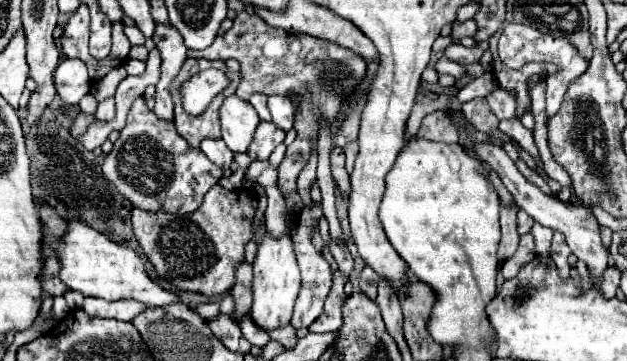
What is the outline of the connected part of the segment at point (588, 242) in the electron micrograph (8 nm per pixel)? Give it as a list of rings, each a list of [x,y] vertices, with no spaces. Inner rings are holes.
[[[482,141],[482,143],[474,143],[472,147],[474,147],[474,153],[476,153],[486,165],[490,165],[490,169],[494,169],[494,171],[500,175],[502,183],[504,183],[506,189],[512,193],[514,203],[518,203],[520,209],[524,209],[530,217],[534,217],[536,223],[540,223],[540,225],[544,225],[544,227],[550,227],[550,229],[554,229],[554,231],[564,233],[570,251],[572,251],[580,261],[584,261],[584,263],[588,265],[588,269],[590,269],[590,273],[592,273],[594,277],[600,277],[602,271],[604,271],[606,265],[608,265],[608,249],[602,245],[600,225],[598,225],[596,217],[592,215],[592,211],[586,209],[586,207],[582,207],[582,205],[566,207],[566,205],[560,203],[558,199],[552,199],[552,197],[548,197],[546,193],[542,193],[536,185],[528,183],[528,181],[522,177],[522,173],[516,169],[514,161],[506,155],[506,151],[504,151],[500,145],[492,145],[492,143],[488,143],[488,141]]]

